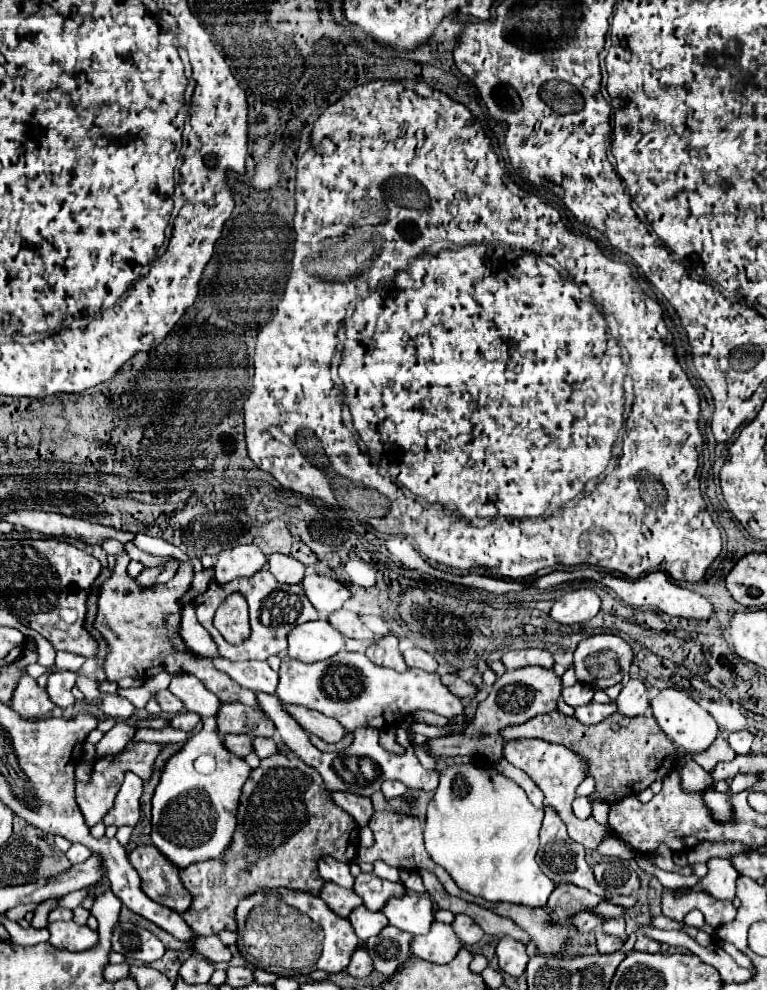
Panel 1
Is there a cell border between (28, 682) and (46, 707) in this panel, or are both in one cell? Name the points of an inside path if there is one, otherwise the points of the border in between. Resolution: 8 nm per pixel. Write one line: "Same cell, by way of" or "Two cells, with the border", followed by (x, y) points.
Same cell, by way of (38, 691)

